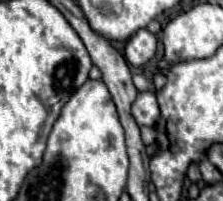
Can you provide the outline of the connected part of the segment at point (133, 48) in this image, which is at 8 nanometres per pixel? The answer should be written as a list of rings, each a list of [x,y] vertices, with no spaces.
[[[140,29],[126,41],[126,61],[134,67],[148,63],[156,55],[156,35]]]

